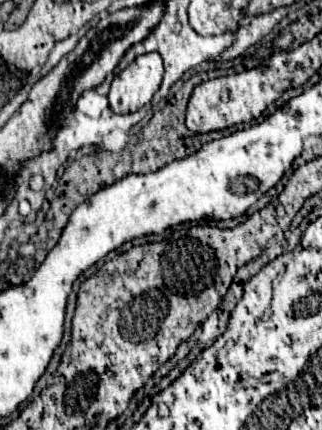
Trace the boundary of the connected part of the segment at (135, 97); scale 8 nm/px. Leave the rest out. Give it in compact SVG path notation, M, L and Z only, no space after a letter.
M146 53L136 57L126 69L122 69L110 87L108 99L114 113L134 113L158 91L162 83L162 57L160 53Z

